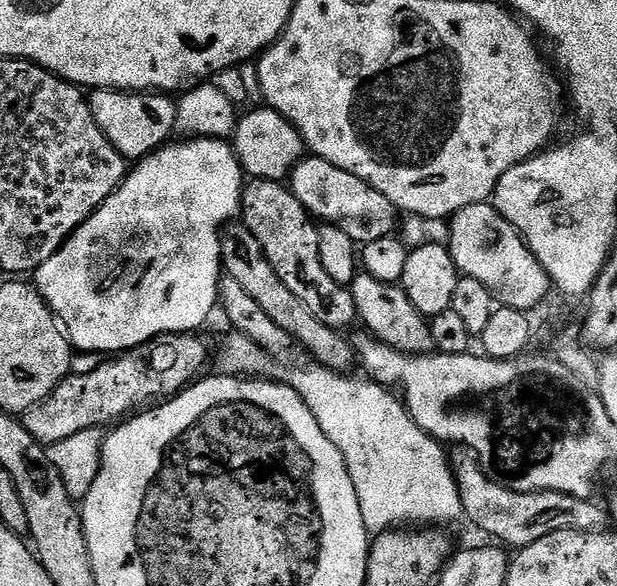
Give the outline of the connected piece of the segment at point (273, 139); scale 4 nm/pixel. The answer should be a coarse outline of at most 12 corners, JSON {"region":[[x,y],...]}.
{"region":[[260,106],[231,137],[253,180],[284,181],[306,155],[283,114]]}

